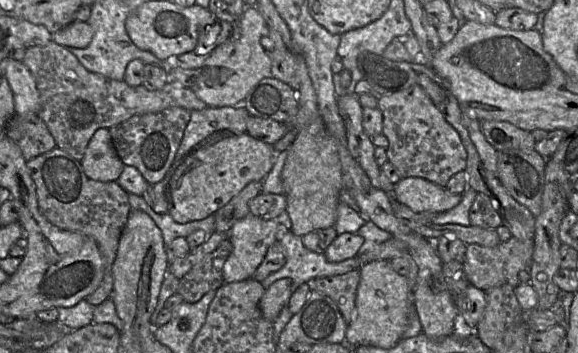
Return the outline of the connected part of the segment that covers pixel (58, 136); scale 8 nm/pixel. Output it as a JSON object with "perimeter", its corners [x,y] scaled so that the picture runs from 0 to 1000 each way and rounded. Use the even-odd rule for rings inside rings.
{"perimeter":[[[88,113],[80,127],[43,142],[40,181],[57,215],[69,272],[66,331],[78,348],[97,416],[140,456],[152,402],[171,363],[192,363],[232,326],[275,317],[296,303],[332,312],[355,309],[358,295],[330,249],[292,227],[279,252],[258,255],[247,241],[225,244],[215,227],[197,227],[152,201],[114,136]]]}

